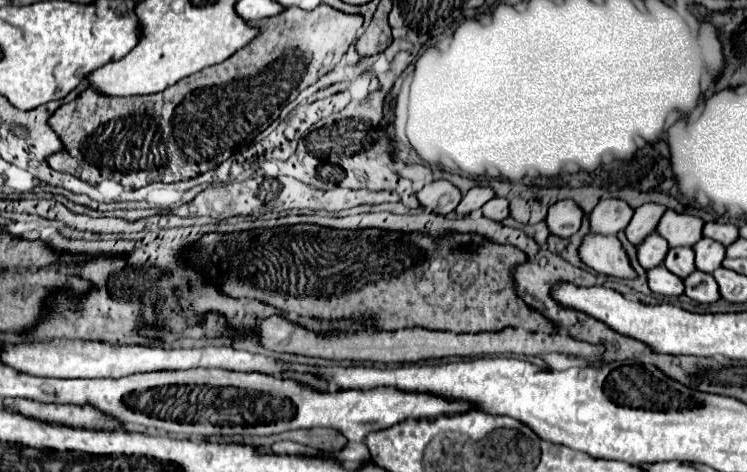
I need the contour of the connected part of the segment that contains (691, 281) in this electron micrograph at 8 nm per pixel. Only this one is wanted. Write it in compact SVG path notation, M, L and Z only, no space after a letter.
M691 272L691 276L687 276L683 280L685 284L685 296L689 296L691 300L695 302L703 302L703 304L709 304L709 302L715 302L719 300L719 288L717 288L717 282L711 274L707 272Z

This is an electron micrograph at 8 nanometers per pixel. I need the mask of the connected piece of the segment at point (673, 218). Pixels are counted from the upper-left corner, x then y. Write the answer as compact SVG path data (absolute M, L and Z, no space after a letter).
M665 210L657 224L657 234L661 234L671 248L675 246L691 246L701 240L703 220L691 214L679 214L675 210Z

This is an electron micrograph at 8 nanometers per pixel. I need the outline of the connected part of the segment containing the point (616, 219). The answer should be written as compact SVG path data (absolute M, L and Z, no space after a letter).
M617 198L601 200L589 216L591 232L595 232L595 234L617 234L619 230L625 230L631 216L633 216L633 210L625 200L617 200Z

